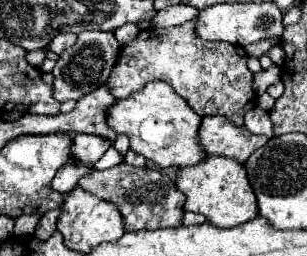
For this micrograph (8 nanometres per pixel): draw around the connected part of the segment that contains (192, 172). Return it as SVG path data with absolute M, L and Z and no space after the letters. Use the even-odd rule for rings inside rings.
M209 155L207 161L203 161L199 167L183 167L177 173L177 189L185 193L185 211L201 213L207 217L207 221L219 229L229 229L243 225L247 221L253 221L259 215L255 193L249 185L245 167L241 163L235 163L227 157L213 157Z

